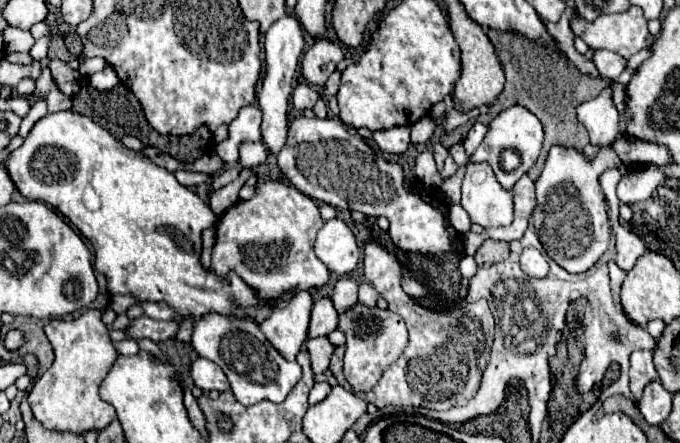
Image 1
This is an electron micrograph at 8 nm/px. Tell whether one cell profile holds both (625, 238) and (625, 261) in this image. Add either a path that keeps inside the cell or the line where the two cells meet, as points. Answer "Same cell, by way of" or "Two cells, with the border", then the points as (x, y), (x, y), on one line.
Same cell, by way of (625, 251)

